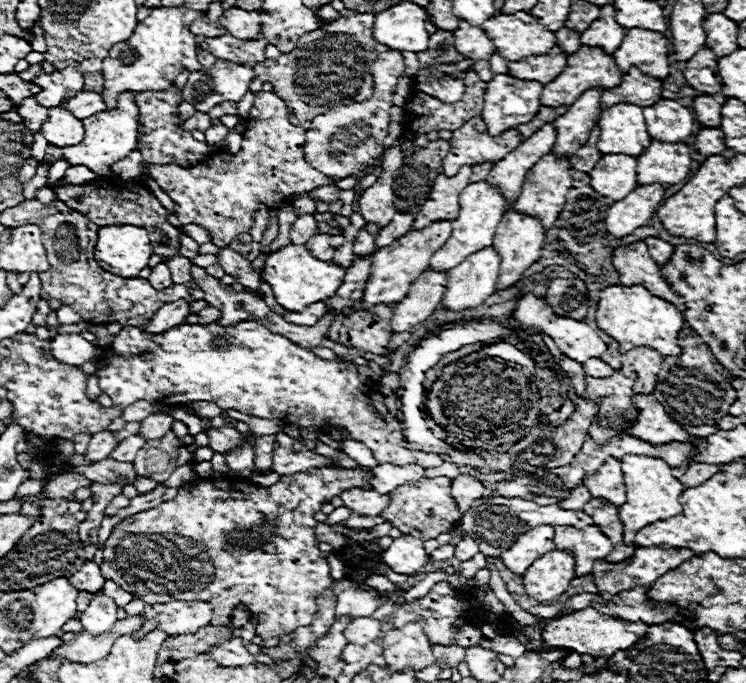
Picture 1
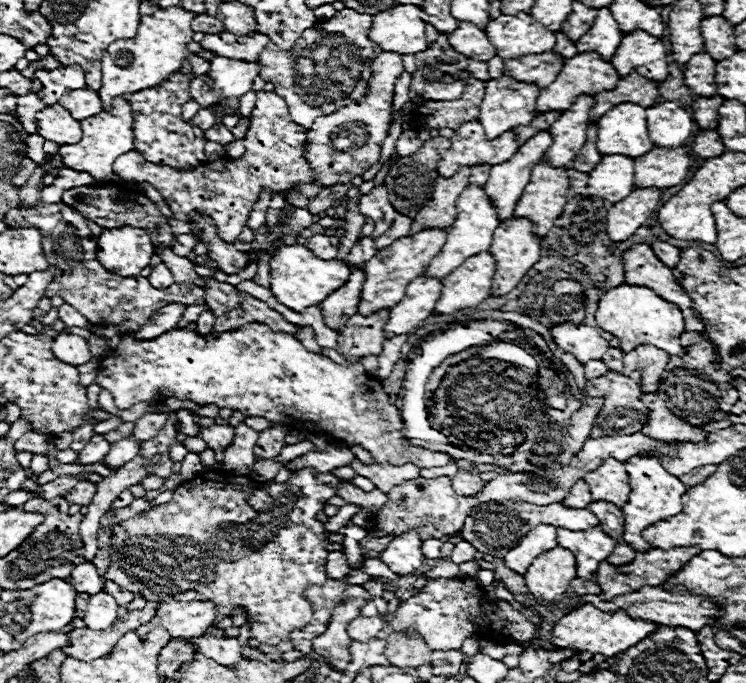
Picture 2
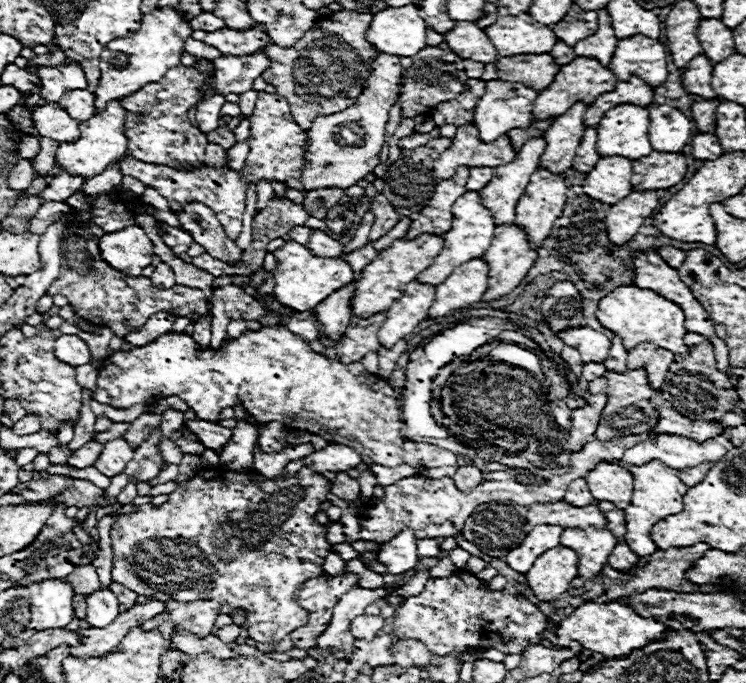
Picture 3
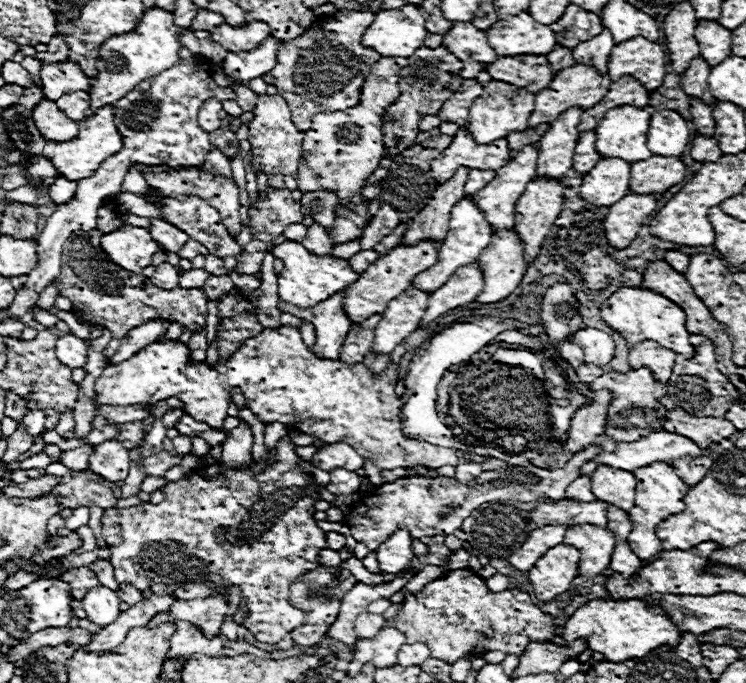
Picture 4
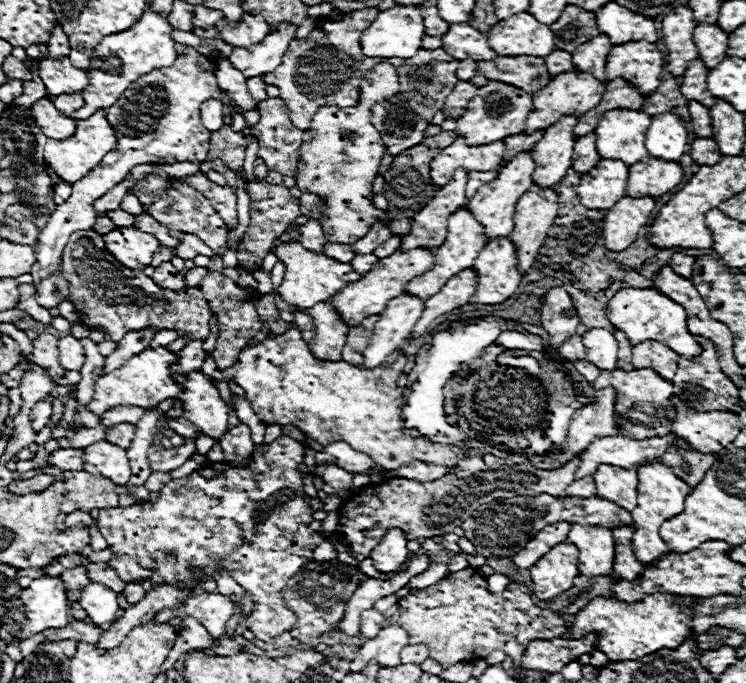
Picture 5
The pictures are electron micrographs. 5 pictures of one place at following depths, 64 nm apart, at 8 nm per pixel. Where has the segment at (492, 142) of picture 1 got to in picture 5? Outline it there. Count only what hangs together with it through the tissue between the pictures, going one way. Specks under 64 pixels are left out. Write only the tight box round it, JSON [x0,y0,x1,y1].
[430,136,506,186]

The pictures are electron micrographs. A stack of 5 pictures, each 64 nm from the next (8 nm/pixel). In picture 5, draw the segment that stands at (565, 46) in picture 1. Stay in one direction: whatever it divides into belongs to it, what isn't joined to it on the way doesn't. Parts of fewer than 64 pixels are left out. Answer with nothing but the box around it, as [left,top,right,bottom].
[544,50,572,78]

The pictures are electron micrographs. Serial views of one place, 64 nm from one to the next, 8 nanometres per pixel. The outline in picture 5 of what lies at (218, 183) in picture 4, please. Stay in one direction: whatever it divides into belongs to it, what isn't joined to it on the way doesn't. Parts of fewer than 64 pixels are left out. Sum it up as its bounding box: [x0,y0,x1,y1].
[182,174,238,228]

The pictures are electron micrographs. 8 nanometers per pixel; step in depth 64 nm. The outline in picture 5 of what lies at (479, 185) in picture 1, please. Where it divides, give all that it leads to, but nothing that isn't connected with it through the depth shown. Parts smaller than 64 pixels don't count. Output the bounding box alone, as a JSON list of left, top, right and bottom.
[406,208,486,300]

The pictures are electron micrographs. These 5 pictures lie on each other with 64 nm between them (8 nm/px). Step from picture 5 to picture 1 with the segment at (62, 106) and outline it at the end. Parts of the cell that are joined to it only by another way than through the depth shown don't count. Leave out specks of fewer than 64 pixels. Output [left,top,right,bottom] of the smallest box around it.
[62,90,106,120]

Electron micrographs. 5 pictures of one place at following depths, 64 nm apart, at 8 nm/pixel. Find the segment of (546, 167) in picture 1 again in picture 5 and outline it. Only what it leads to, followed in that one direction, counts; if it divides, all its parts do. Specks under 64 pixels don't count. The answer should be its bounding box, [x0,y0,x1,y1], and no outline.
[510,186,558,276]

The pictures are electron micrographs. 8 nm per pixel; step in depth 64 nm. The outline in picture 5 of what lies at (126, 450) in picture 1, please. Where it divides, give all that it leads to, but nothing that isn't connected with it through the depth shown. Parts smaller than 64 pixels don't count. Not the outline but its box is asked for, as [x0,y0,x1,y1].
[84,442,132,484]

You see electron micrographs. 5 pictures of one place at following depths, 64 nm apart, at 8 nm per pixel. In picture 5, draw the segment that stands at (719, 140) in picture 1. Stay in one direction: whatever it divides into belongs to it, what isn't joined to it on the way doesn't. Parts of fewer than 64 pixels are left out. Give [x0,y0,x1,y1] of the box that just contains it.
[690,138,722,166]

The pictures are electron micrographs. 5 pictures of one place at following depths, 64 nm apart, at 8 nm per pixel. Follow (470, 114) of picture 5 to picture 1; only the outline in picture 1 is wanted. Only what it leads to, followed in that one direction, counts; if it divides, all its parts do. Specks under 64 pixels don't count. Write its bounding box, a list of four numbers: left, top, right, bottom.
[482,74,542,136]

